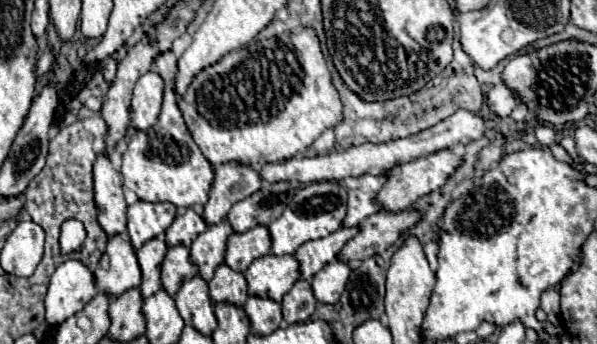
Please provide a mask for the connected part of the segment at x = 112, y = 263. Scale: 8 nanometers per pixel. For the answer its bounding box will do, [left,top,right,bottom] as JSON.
[94,234,142,296]

